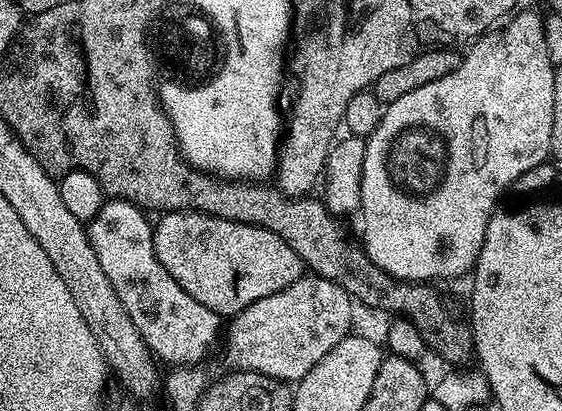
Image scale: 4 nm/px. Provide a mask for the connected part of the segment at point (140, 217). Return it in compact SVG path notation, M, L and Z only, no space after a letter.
M118 199L104 200L101 211L97 211L95 218L89 222L86 226L87 237L91 240L91 246L93 251L97 255L97 263L101 263L101 267L105 270L105 276L109 278L109 283L113 283L113 291L117 291L117 299L121 299L121 304L125 307L125 311L129 311L129 319L133 319L134 326L137 327L137 331L141 331L141 339L145 339L145 343L152 351L152 354L164 366L167 367L195 367L203 361L211 353L211 348L215 344L220 344L221 341L221 318L219 314L209 311L209 307L205 307L201 303L197 303L197 299L193 299L193 295L189 295L189 291L185 291L181 287L181 283L177 283L177 279L173 279L173 275L169 275L169 271L165 271L165 267L161 267L161 263L157 259L157 251L153 251L153 221L150 216L144 210L137 208L133 203L128 201L121 201Z

